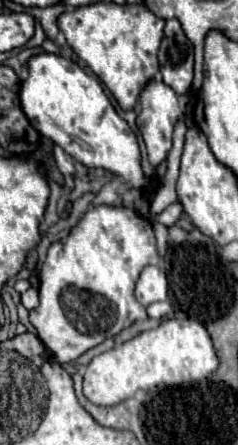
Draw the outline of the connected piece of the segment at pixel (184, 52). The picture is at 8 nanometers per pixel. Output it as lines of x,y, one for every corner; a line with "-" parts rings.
182,32
174,38
164,38
158,52
158,62
164,84
178,96
188,94
194,78
194,48

